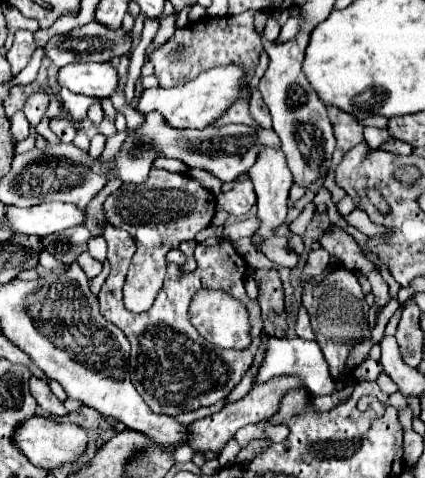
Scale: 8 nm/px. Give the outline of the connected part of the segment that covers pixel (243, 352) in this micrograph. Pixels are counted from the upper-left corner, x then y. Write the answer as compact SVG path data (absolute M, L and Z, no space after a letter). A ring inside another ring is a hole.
M108 227L104 231L104 239L108 243L108 261L112 271L104 281L98 297L100 297L100 311L108 321L118 325L132 343L130 365L132 365L132 385L138 389L146 405L154 413L176 417L186 411L200 409L204 405L214 405L218 399L230 395L230 391L240 383L244 373L250 369L256 349L260 347L260 333L262 333L262 319L258 303L250 301L244 291L244 275L246 275L246 261L236 253L234 245L226 239L210 239L210 243L198 243L194 249L196 269L192 273L182 273L178 265L168 263L166 279L154 307L144 313L130 313L122 303L122 285L126 279L126 271L130 265L132 255L136 253L134 239L116 227ZM214 283L220 283L218 289L232 293L234 299L250 305L250 337L252 343L246 349L222 349L212 345L202 335L198 335L196 327L190 323L188 305L196 291L200 289L214 289Z

